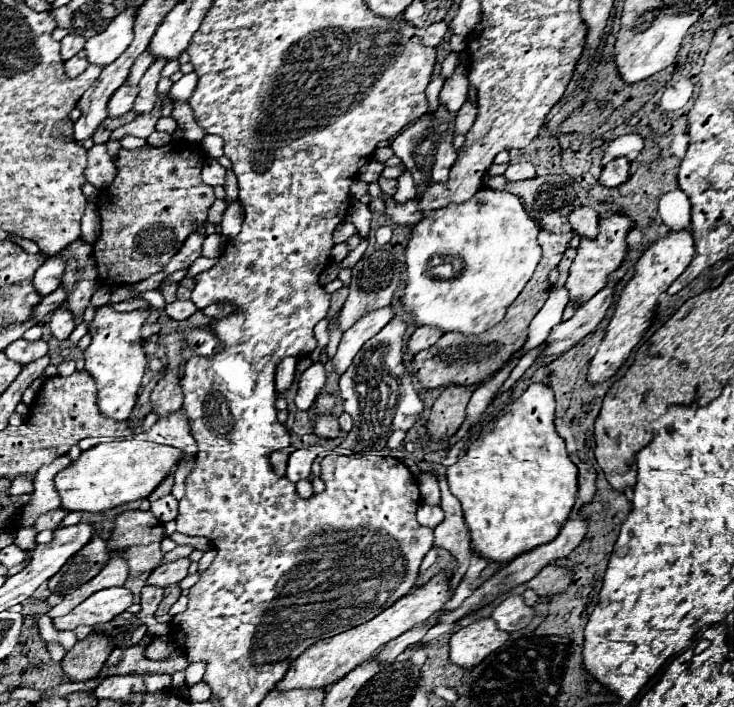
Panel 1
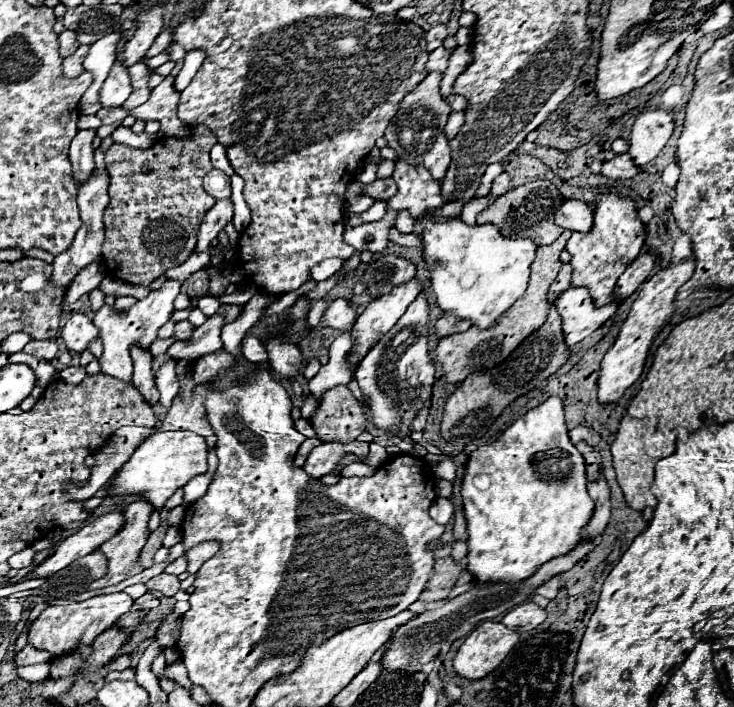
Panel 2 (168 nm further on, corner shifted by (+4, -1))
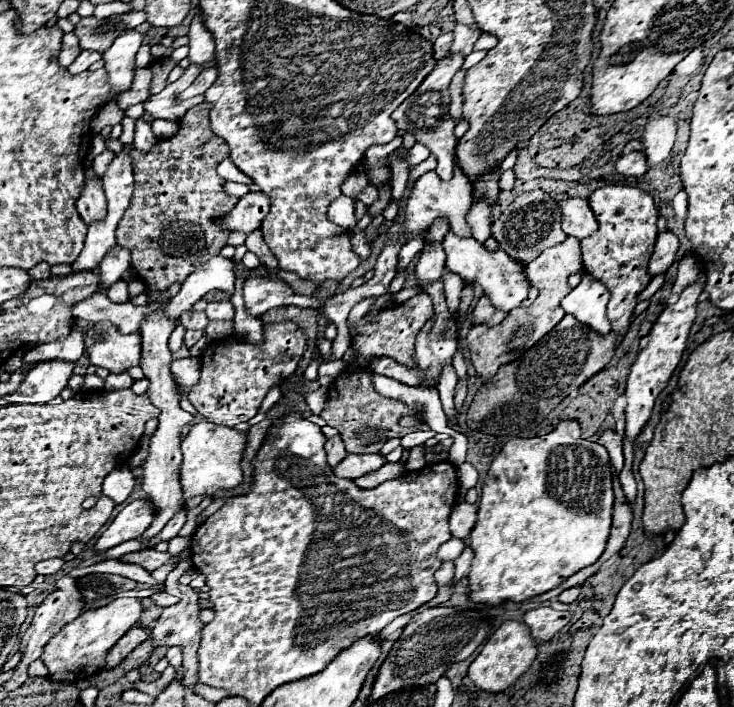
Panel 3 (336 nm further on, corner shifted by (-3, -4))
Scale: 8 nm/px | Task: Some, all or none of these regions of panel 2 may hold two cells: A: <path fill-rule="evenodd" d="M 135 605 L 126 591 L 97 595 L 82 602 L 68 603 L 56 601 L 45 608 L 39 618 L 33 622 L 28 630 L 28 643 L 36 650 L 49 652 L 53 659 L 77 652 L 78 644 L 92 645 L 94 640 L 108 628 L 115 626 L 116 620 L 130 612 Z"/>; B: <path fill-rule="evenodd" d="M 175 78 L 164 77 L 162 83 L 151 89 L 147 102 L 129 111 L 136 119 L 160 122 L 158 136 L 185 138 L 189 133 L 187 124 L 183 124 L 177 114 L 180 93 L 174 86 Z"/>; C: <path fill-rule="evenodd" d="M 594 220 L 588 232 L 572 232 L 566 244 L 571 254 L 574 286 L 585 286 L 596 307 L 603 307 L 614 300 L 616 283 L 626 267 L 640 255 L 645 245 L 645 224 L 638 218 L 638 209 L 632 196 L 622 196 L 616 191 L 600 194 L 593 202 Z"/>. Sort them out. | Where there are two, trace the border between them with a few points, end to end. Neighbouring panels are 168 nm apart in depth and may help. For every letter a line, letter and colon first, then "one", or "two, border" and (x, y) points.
A: one
B: one
C: one

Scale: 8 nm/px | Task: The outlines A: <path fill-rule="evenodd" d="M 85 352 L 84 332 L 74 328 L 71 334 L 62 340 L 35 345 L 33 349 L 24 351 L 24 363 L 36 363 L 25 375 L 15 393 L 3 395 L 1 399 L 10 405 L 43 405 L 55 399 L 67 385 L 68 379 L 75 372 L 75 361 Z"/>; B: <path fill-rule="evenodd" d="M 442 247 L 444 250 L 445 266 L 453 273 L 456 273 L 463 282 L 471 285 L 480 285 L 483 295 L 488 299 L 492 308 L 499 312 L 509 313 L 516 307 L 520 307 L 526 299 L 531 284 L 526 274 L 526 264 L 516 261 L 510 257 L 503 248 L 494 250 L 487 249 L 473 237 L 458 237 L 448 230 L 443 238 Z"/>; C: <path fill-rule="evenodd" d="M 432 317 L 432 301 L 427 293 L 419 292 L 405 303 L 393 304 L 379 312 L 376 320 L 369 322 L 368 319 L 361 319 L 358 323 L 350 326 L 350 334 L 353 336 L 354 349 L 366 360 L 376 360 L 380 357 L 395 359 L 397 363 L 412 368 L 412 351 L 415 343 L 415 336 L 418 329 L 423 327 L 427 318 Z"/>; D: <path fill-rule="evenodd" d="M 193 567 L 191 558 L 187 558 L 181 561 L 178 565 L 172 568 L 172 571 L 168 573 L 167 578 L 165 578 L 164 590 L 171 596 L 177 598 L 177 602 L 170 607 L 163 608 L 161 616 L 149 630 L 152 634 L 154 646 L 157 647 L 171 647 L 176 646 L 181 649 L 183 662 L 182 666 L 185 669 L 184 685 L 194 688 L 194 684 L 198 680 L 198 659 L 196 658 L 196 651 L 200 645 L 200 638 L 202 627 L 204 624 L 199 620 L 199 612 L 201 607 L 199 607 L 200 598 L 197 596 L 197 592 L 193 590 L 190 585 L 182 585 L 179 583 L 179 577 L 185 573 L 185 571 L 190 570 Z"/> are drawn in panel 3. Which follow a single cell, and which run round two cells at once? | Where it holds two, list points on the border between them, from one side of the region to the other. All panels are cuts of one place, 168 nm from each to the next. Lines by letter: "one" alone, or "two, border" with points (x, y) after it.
A: two, border (35, 362), (41, 360), (74, 362)
B: one
C: one
D: one

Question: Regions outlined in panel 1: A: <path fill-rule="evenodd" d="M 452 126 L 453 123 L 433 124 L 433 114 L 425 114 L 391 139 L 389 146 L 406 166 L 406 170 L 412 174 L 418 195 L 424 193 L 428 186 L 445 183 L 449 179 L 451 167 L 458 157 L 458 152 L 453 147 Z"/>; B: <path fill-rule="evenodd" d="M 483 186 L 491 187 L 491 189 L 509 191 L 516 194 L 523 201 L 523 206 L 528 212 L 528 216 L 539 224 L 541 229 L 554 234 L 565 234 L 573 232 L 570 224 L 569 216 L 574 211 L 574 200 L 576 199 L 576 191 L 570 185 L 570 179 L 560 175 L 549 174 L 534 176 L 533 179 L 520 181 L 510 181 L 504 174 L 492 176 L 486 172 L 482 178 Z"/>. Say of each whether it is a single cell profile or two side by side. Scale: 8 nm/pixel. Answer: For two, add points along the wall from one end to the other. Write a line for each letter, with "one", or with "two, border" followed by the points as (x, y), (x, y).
A: one
B: one

